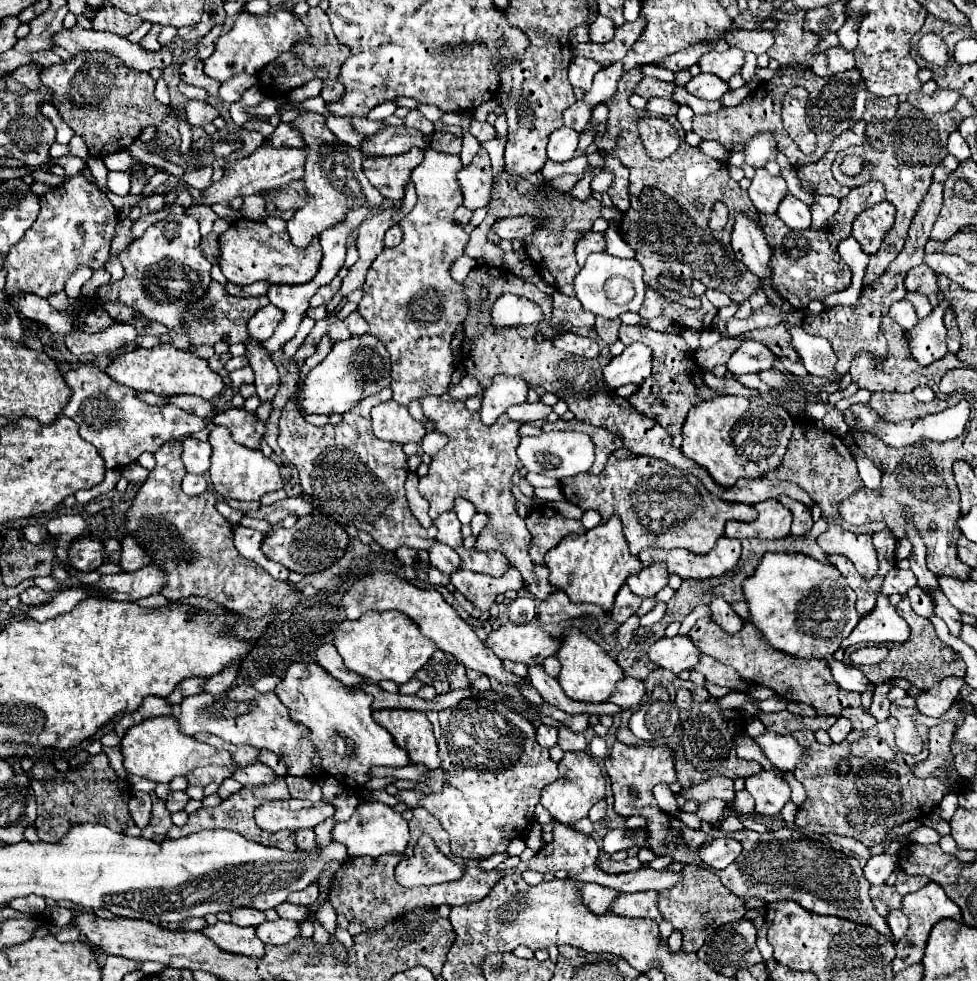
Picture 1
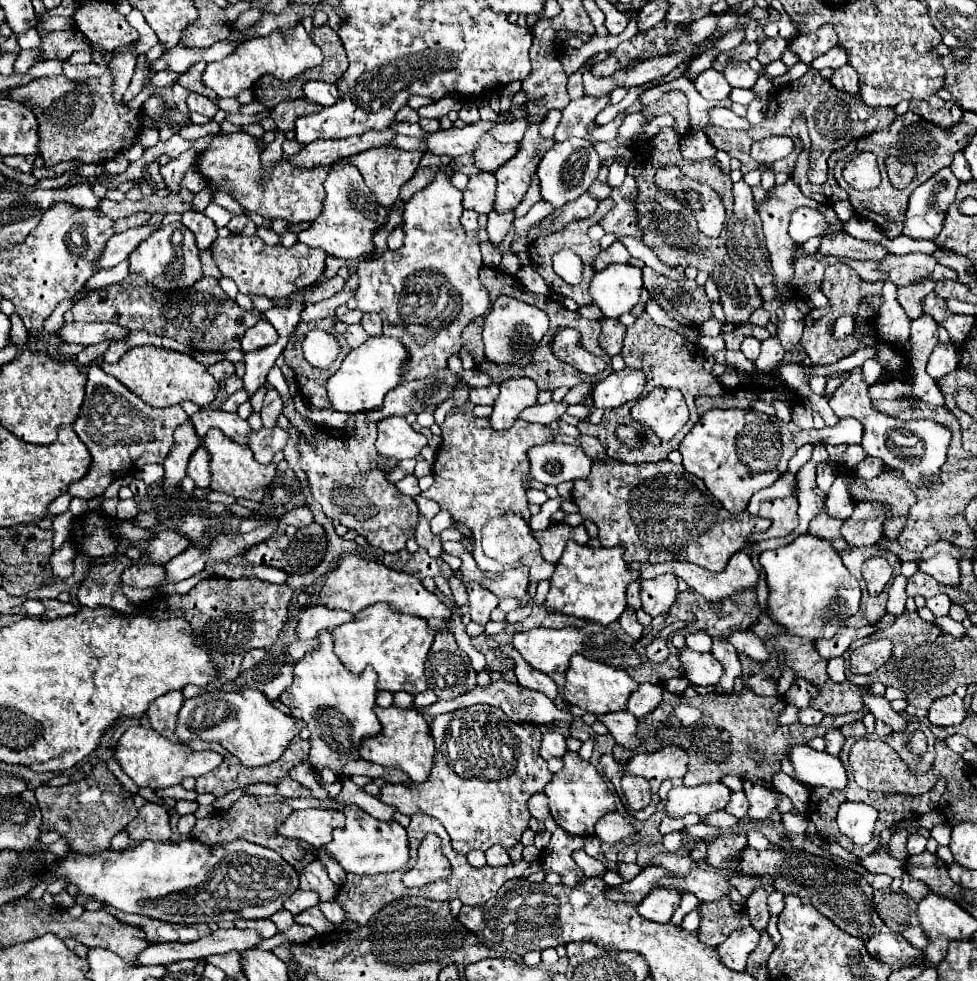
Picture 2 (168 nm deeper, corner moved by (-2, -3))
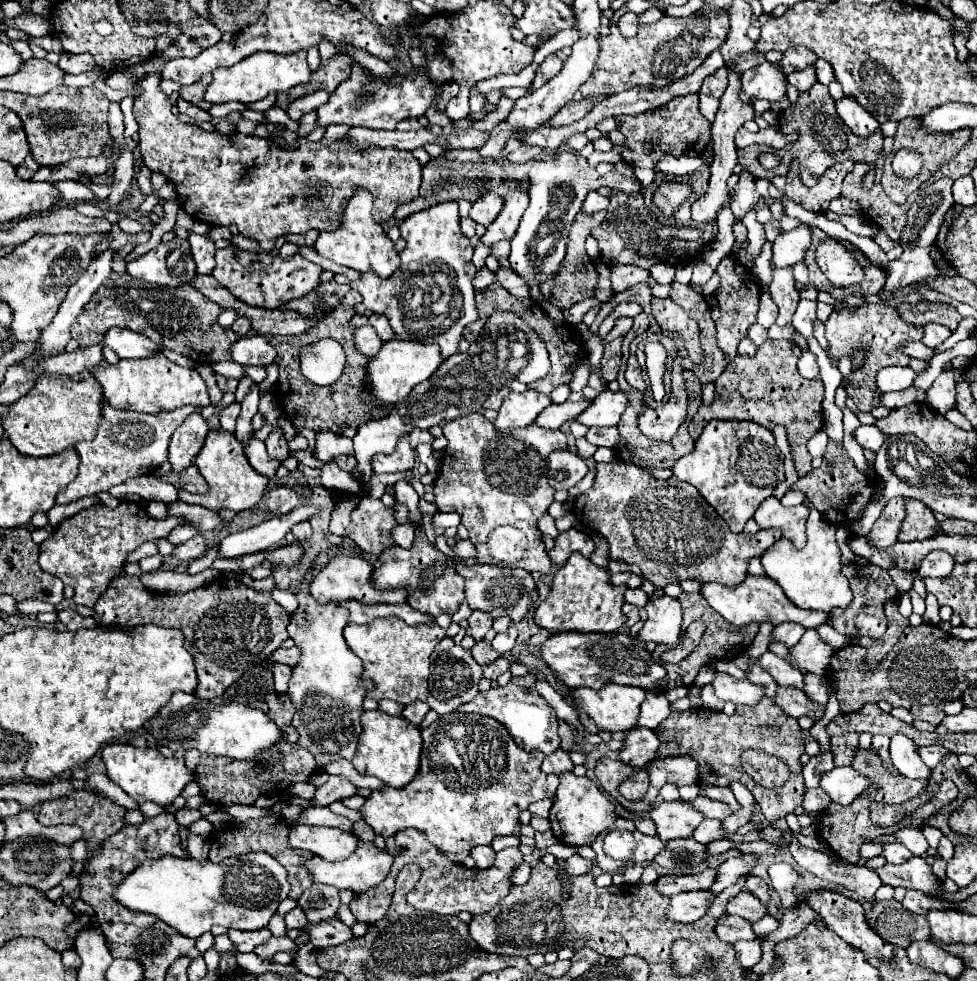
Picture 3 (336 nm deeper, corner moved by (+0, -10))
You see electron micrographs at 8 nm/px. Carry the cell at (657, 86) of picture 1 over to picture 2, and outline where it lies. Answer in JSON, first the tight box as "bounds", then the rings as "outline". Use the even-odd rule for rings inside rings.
{"bounds":[646,90,690,138],"outline":[[[674,90],[664,94],[656,104],[646,106],[648,114],[672,114],[672,118],[676,120],[676,134],[678,138],[684,138],[690,130],[690,114],[688,114],[688,98]]]}

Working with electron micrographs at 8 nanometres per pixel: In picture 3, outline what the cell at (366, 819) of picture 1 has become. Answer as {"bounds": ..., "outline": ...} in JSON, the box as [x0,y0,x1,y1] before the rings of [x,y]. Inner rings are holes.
{"bounds":[308,841,394,893],"outline":[[[358,841],[356,853],[352,853],[348,859],[330,863],[330,861],[326,861],[322,857],[312,857],[308,861],[308,869],[312,871],[316,883],[326,883],[326,885],[334,885],[338,889],[350,889],[354,893],[364,893],[370,887],[374,887],[374,885],[378,885],[380,881],[386,879],[386,875],[390,873],[392,863],[394,863],[394,855],[390,855],[388,851],[378,849],[374,843]]]}

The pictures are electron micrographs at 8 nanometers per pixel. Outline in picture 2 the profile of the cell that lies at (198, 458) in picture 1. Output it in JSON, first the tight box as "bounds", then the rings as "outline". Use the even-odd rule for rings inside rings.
{"bounds":[186,446,210,488],"outline":[[[198,446],[198,450],[190,456],[190,464],[186,474],[196,482],[198,488],[210,486],[210,454],[204,446]]]}

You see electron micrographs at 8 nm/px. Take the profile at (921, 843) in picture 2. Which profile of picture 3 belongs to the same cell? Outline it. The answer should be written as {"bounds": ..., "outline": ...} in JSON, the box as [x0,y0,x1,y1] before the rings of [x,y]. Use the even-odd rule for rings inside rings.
{"bounds":[880,843,912,865],"outline":[[[886,843],[880,855],[888,863],[896,863],[896,865],[900,865],[900,863],[904,863],[904,861],[908,861],[912,857],[912,853],[904,845],[900,845],[900,843]]]}

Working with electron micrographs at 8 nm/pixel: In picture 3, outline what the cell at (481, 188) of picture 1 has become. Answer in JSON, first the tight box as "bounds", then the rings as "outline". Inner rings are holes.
{"bounds":[470,193,504,227],"outline":[[[484,193],[484,195],[480,195],[480,197],[472,203],[470,217],[472,217],[476,223],[488,227],[488,225],[498,217],[498,213],[500,213],[500,209],[502,209],[502,203],[504,203],[504,201],[502,201],[500,195],[496,195],[496,193]]]}

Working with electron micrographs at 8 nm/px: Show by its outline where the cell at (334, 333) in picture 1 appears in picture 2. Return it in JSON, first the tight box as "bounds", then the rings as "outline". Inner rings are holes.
{"bounds":[344,324,370,348],"outline":[[[350,324],[348,330],[344,332],[344,336],[346,336],[350,348],[358,348],[358,346],[362,346],[362,344],[370,338],[370,336],[364,332],[364,328],[362,328],[360,324]]]}

